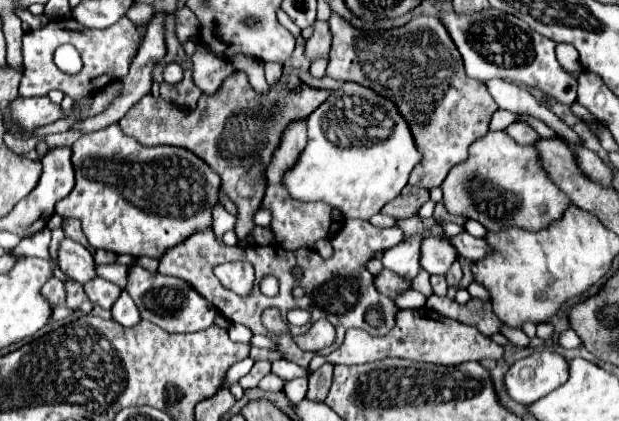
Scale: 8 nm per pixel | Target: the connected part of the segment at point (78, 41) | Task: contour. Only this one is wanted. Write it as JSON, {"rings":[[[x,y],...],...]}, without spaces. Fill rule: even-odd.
{"rings":[[[123,16],[119,22],[105,30],[91,30],[81,26],[73,18],[63,18],[63,20],[53,20],[47,22],[43,28],[29,30],[23,36],[23,60],[25,60],[25,72],[21,78],[19,94],[21,96],[41,96],[47,94],[49,90],[61,90],[63,94],[71,96],[73,102],[81,102],[83,98],[95,94],[97,90],[105,88],[107,84],[121,80],[127,76],[129,66],[139,52],[143,34],[137,30],[137,26]],[[61,44],[73,44],[77,52],[81,54],[83,60],[83,70],[77,76],[67,76],[63,74],[55,62],[53,54]]]}

